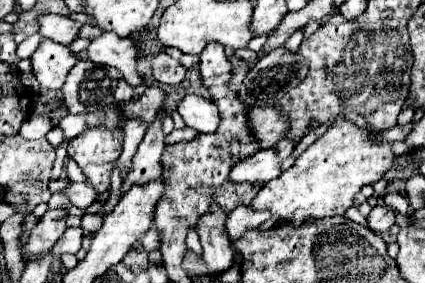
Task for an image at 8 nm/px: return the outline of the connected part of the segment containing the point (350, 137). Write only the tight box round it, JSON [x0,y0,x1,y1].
[250,118,396,224]

